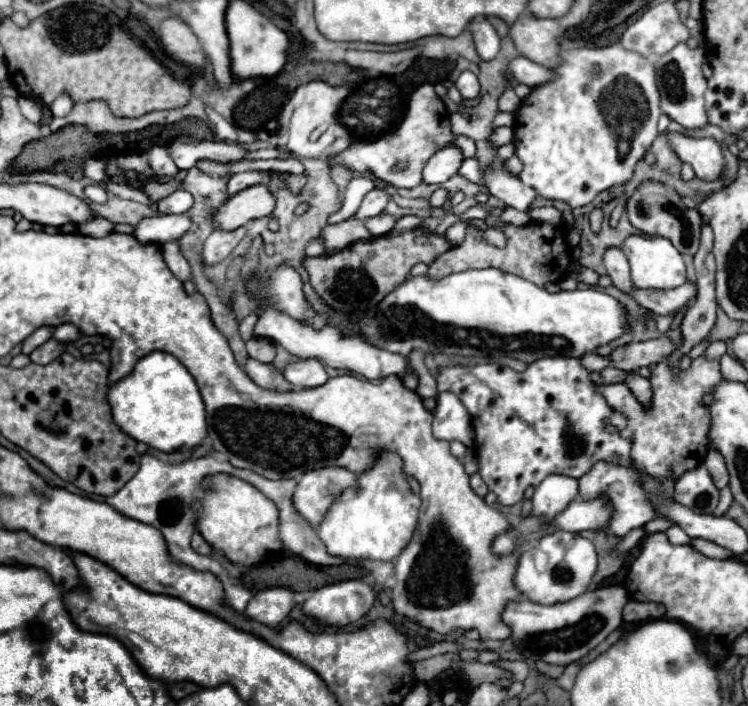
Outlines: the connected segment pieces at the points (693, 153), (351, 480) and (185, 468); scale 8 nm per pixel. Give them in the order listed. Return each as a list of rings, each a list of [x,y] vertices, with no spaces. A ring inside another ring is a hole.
[[[668,133],[668,143],[680,161],[692,165],[694,173],[700,179],[712,181],[722,175],[724,155],[714,139],[690,137],[684,133]]]
[[[322,467],[308,471],[294,491],[294,507],[296,511],[312,525],[318,527],[328,507],[336,501],[336,497],[356,485],[356,475],[342,467]]]
[[[144,453],[142,455],[142,465],[138,469],[138,473],[112,497],[104,497],[104,501],[114,507],[118,513],[154,525],[160,531],[164,531],[164,539],[168,543],[168,553],[174,561],[188,565],[196,571],[210,571],[212,575],[216,575],[224,587],[224,603],[236,611],[236,613],[244,613],[244,607],[248,605],[248,599],[252,597],[252,593],[234,577],[230,577],[224,569],[220,569],[220,563],[212,557],[204,557],[198,555],[192,547],[190,547],[190,537],[194,533],[194,511],[192,511],[192,501],[200,497],[202,493],[202,479],[206,475],[216,475],[216,473],[228,473],[234,475],[238,479],[244,479],[244,475],[248,475],[248,471],[232,467],[228,461],[222,461],[220,457],[216,457],[216,453],[208,455],[208,457],[200,457],[200,459],[188,459],[184,463],[178,465],[168,465],[162,463],[160,459]]]

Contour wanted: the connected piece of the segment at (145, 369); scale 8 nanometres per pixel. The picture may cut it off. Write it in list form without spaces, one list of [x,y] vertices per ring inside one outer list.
[[[154,351],[146,357],[142,357],[136,363],[132,375],[124,377],[122,381],[118,381],[116,385],[110,387],[108,401],[112,405],[114,421],[120,425],[120,429],[126,435],[134,437],[136,441],[144,441],[152,449],[158,449],[164,453],[172,453],[178,449],[190,451],[206,439],[206,413],[204,413],[204,401],[198,391],[198,385],[192,379],[192,375],[188,373],[188,369],[170,353]]]

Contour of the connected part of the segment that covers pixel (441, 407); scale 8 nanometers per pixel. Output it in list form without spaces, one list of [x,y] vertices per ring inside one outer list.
[[[440,393],[434,409],[432,433],[442,441],[462,441],[466,447],[474,445],[474,429],[466,407],[452,393]]]

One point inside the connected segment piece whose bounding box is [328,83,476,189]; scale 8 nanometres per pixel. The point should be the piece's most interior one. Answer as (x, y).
(398, 158)

